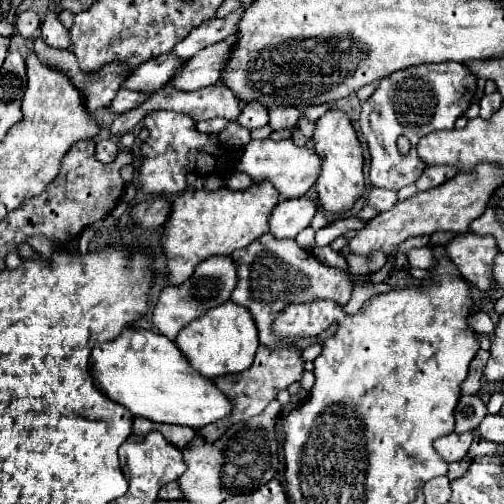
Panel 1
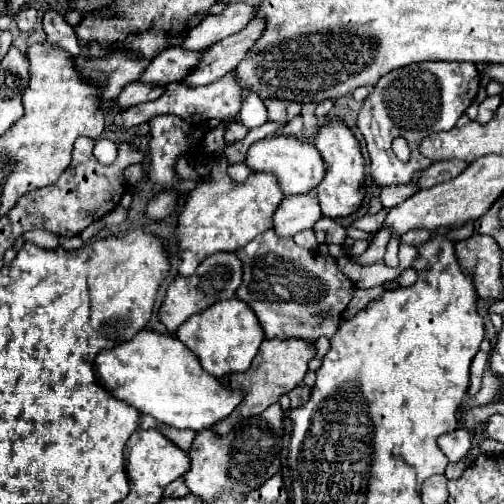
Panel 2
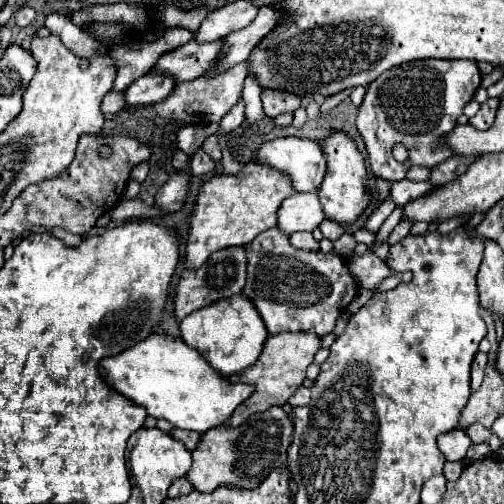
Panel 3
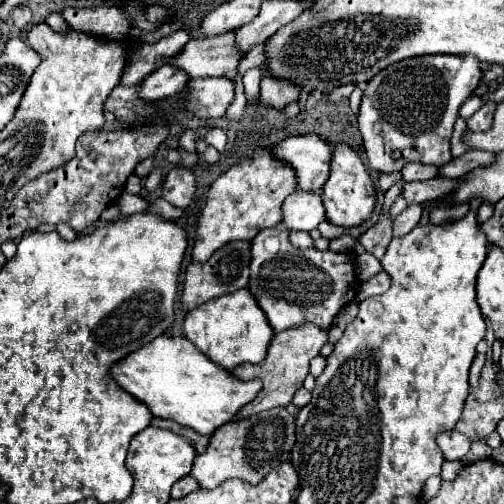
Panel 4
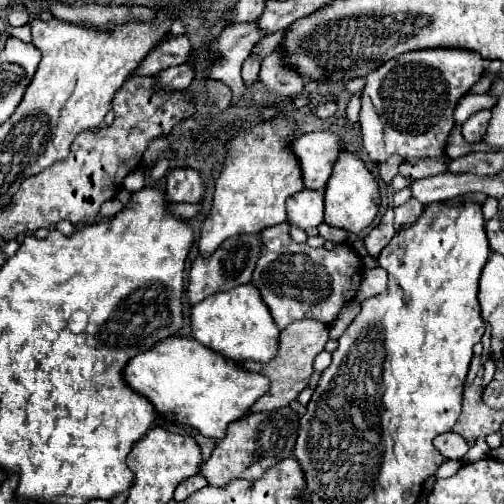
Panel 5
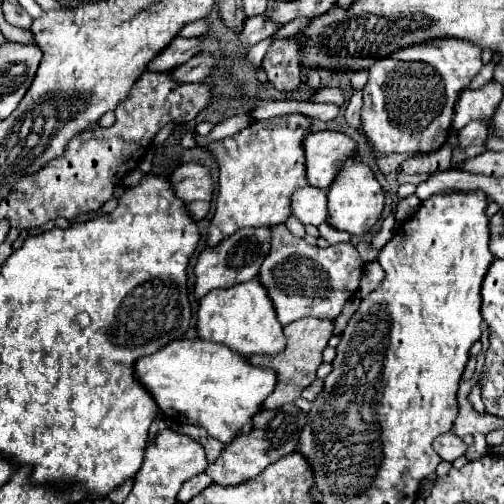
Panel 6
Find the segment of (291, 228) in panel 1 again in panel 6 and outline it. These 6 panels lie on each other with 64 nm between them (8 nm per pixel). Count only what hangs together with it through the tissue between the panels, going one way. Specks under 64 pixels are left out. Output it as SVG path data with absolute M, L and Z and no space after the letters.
M312 186L296 190L292 194L292 216L304 226L320 226L326 220L326 192Z

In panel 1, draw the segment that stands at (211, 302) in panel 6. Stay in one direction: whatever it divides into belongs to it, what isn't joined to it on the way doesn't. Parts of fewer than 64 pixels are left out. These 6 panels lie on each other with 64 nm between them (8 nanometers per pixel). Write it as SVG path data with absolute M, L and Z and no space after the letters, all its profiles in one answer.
M228 302L220 308L212 308L212 312L206 312L200 320L188 324L188 328L184 328L184 332L176 338L176 344L200 376L216 378L224 374L238 374L252 366L258 348L258 332L250 312L244 306Z

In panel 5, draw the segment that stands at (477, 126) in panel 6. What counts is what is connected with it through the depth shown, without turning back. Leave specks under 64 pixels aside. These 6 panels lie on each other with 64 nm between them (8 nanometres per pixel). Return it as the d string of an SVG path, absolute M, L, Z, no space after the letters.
M480 110L462 124L462 134L464 134L466 142L480 142L482 140L482 136L490 124L490 116L492 116L492 110Z

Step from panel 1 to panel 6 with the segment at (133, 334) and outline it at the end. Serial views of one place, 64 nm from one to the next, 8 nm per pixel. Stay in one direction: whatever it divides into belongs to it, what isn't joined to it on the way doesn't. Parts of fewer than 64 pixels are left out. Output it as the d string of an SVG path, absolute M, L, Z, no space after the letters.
M200 338L168 342L158 352L140 358L134 364L134 374L170 420L202 426L208 436L222 444L228 444L238 432L250 430L252 416L260 412L260 402L276 386L272 370L250 366L248 360L242 360L236 352L228 352L222 344L208 344Z

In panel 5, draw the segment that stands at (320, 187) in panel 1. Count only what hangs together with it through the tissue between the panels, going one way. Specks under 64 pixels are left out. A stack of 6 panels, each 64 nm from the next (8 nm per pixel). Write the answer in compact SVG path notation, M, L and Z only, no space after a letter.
M342 150L332 176L326 184L326 194L324 194L324 202L326 202L326 216L324 222L336 228L344 228L348 232L358 234L360 230L364 230L366 226L372 224L372 220L378 214L378 206L380 206L380 192L378 192L378 184L374 180L374 176L370 174L370 170L364 166L364 162L352 154Z

